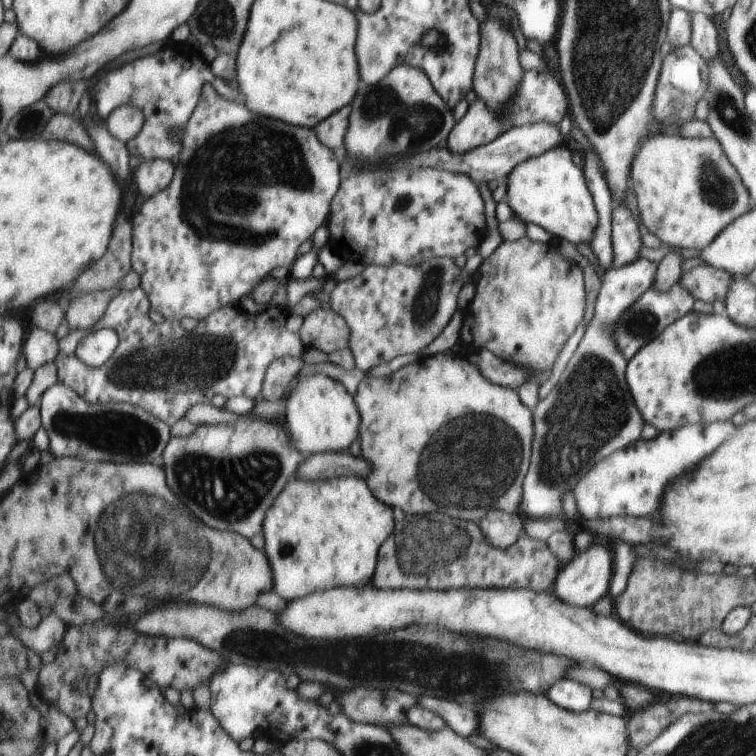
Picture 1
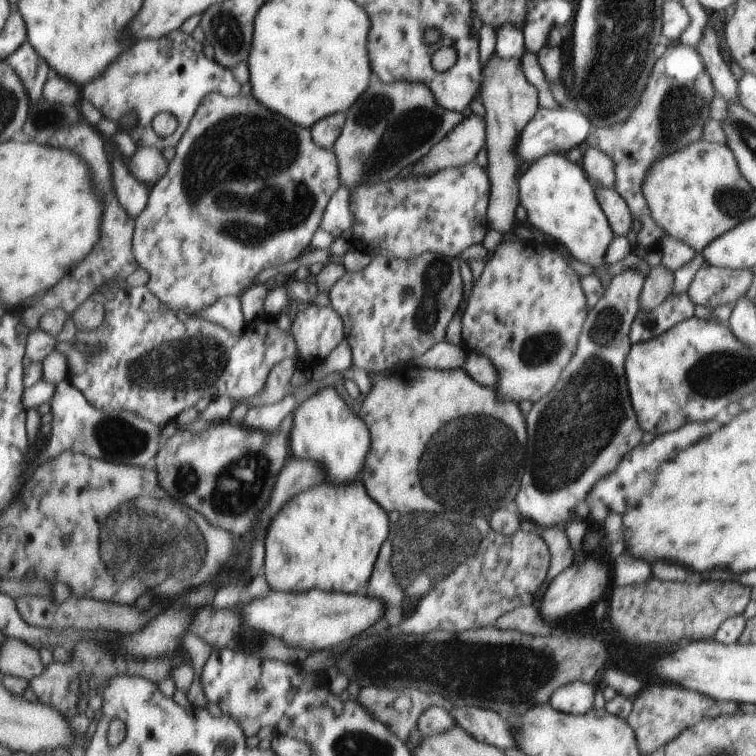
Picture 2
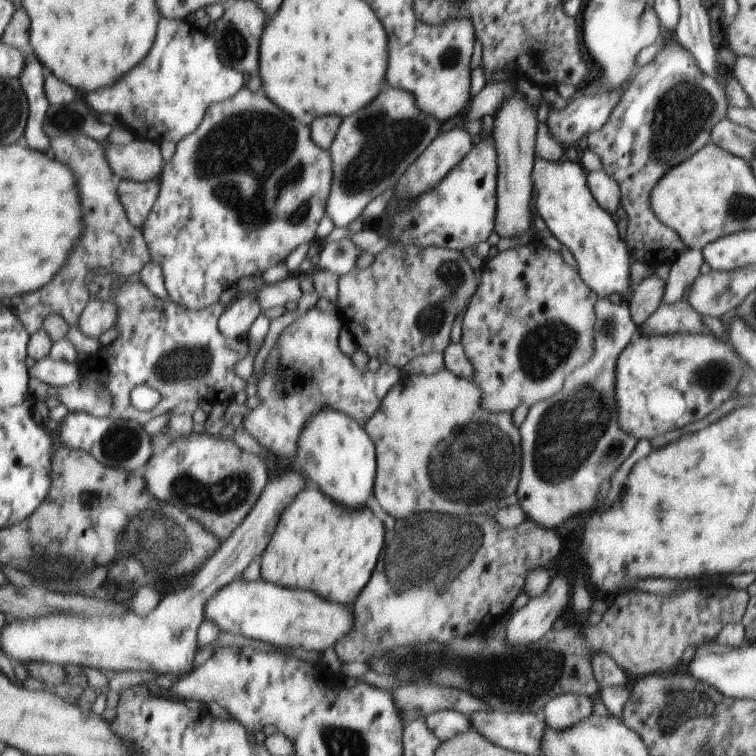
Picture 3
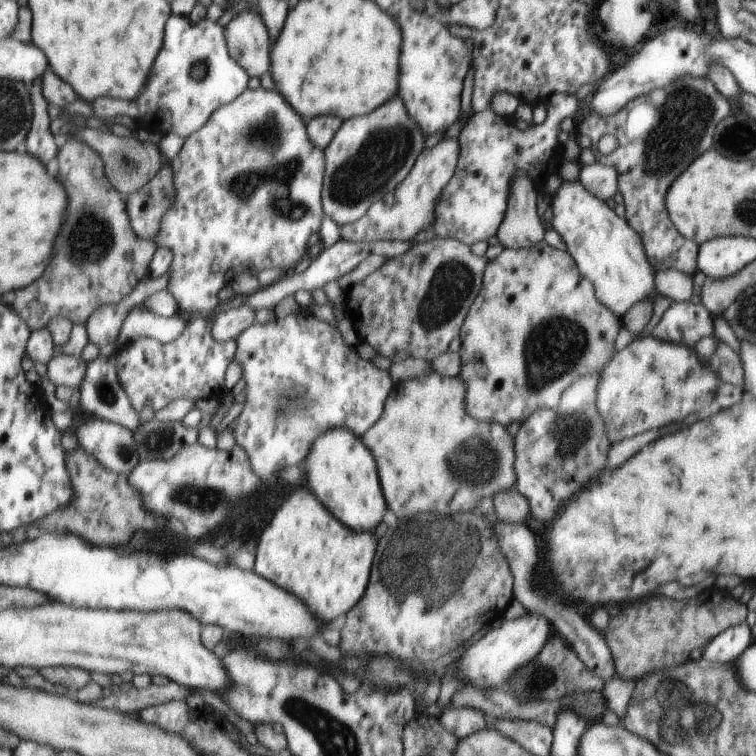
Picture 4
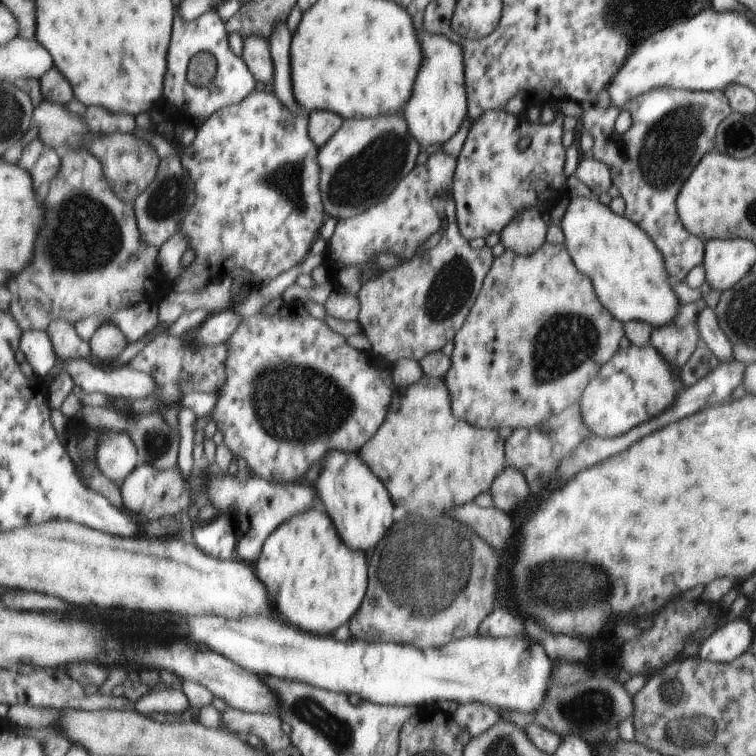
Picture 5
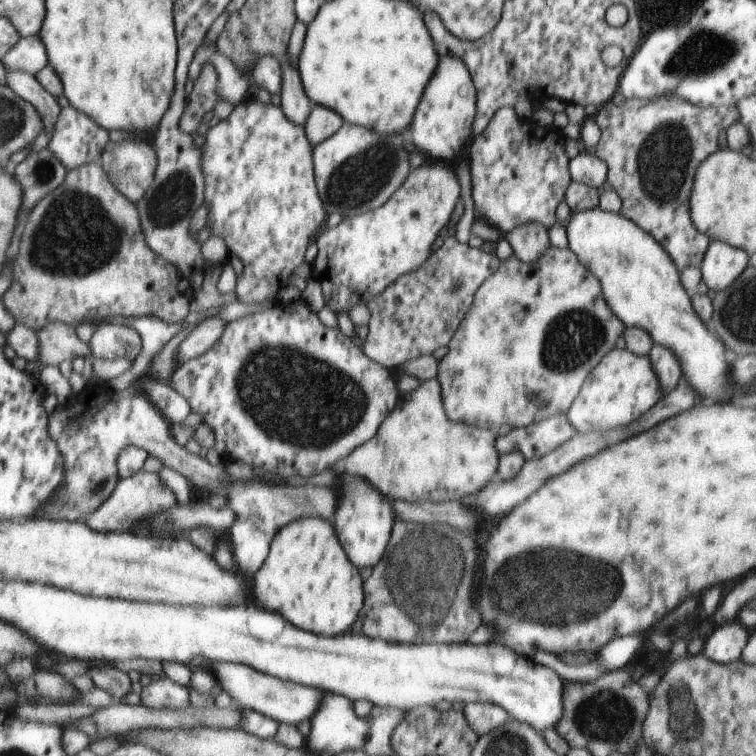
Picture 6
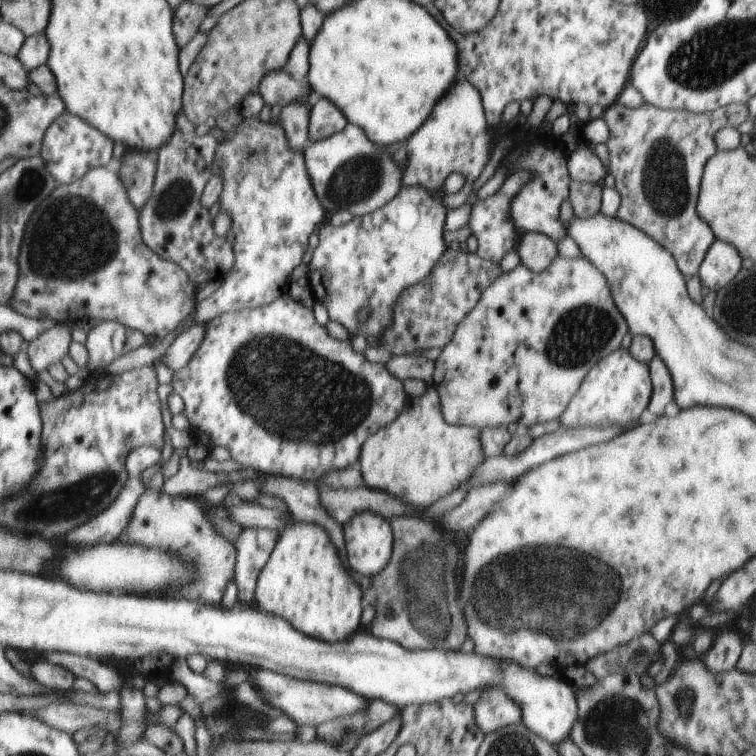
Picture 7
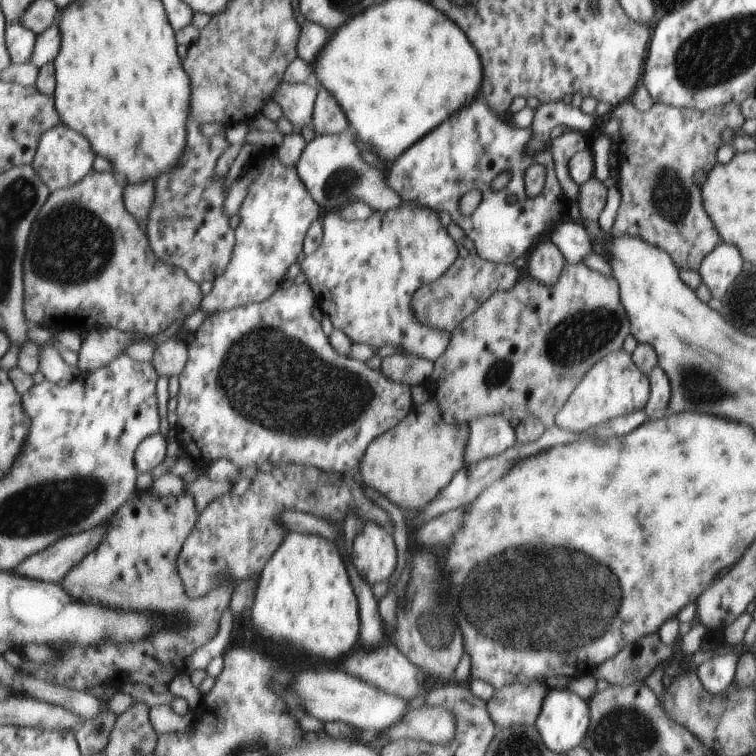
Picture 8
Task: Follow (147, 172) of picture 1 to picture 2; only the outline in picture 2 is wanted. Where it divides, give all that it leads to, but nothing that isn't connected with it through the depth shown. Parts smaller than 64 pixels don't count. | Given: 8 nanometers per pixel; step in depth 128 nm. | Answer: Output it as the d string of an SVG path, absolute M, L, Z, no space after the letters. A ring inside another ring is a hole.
M152 147L138 148L134 156L127 161L131 171L150 187L166 174L168 166L162 151Z

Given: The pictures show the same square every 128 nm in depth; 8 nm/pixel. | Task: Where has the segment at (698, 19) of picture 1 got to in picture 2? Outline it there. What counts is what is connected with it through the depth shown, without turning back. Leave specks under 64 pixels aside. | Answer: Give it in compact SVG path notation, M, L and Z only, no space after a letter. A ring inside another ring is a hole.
M705 26L700 43L696 47L704 58L705 67L713 79L713 87L716 89L716 94L721 94L728 104L730 101L738 101L738 83L720 55L716 33L712 27Z

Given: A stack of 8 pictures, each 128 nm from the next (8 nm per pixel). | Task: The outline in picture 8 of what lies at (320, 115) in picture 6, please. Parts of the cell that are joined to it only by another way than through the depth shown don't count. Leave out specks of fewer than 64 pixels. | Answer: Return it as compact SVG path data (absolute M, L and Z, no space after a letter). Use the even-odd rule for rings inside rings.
M318 87L311 123L316 135L341 134L350 129L349 119L333 93Z

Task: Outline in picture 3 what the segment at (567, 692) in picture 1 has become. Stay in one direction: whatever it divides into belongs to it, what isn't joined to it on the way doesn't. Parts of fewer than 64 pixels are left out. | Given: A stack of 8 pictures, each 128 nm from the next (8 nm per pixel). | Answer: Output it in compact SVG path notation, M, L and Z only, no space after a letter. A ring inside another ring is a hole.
M556 694L544 707L545 722L555 729L570 728L592 714L592 700L586 695Z

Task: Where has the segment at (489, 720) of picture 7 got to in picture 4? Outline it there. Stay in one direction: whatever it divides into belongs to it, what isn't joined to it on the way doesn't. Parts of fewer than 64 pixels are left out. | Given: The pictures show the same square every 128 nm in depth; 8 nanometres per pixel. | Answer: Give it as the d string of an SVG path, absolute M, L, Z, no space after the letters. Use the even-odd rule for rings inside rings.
M451 706L442 712L439 719L441 725L458 739L463 739L487 726L485 714L468 707Z

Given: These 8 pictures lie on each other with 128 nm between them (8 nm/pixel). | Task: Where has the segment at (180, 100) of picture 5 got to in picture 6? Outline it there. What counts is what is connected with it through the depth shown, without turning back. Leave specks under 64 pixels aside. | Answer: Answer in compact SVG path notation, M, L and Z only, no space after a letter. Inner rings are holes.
M204 40L194 51L187 74L193 77L197 76L198 60L208 60L210 64L214 64L216 73L220 77L220 82L217 84L217 95L220 101L226 100L226 102L234 105L242 103L242 98L246 96L246 92L250 88L248 78L238 72L235 62L229 56L221 53L216 48L215 42L211 44L204 44L203 42Z

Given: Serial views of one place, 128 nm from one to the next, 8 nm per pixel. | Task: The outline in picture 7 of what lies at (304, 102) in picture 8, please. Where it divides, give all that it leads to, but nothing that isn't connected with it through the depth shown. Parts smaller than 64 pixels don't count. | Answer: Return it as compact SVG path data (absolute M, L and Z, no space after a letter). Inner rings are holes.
M283 68L264 76L259 93L266 104L280 104L282 107L294 101L306 101L308 94L312 94L306 80L294 80Z

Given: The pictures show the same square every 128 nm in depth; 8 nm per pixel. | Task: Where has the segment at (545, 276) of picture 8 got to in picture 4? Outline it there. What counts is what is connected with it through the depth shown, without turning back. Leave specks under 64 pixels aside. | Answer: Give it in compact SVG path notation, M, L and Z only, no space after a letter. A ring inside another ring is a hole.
M518 171L510 183L508 210L498 227L497 237L509 249L532 247L544 238L544 226L536 210L536 192L526 171Z

